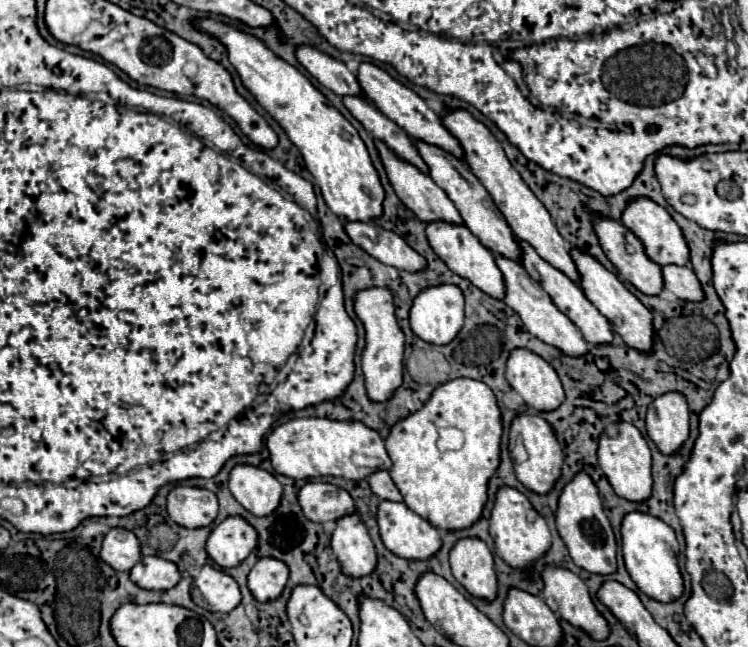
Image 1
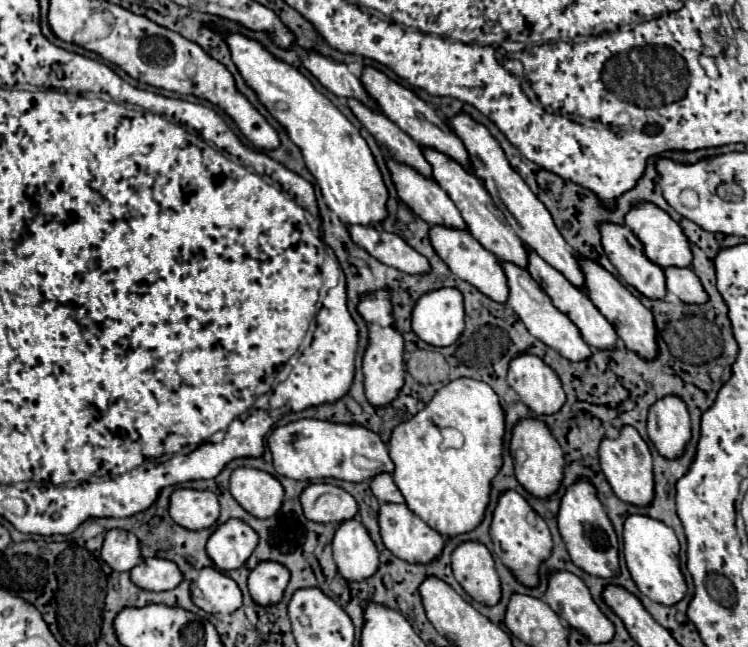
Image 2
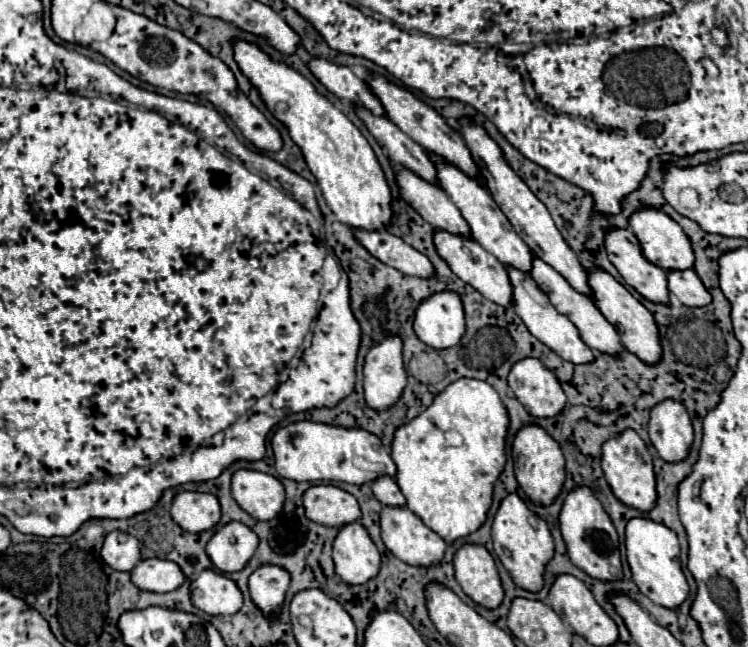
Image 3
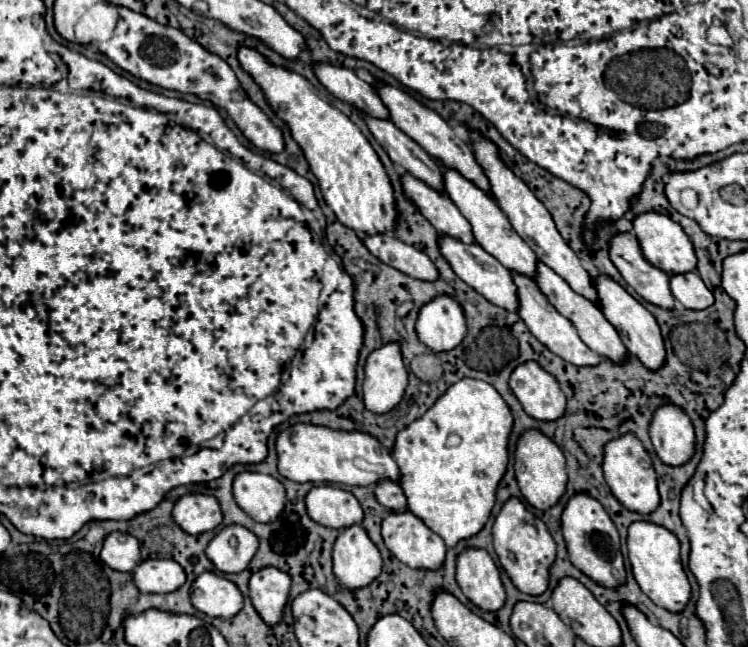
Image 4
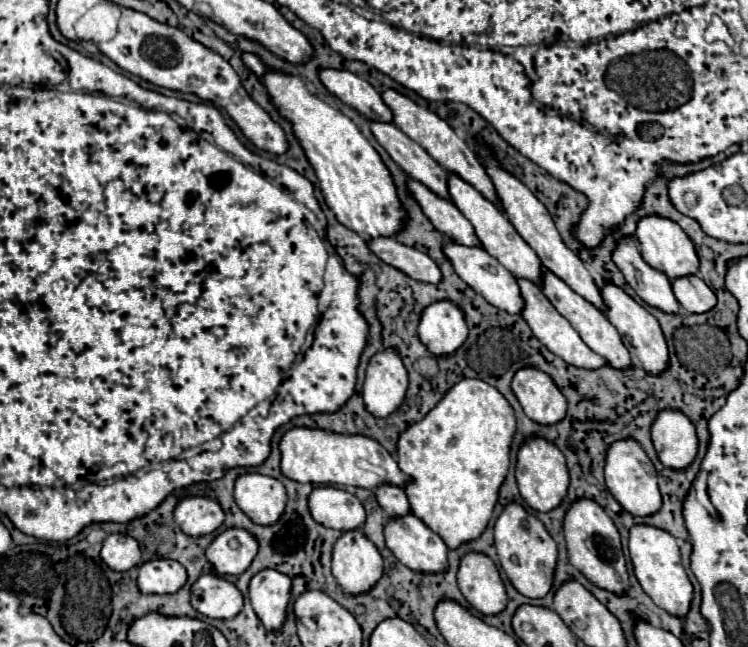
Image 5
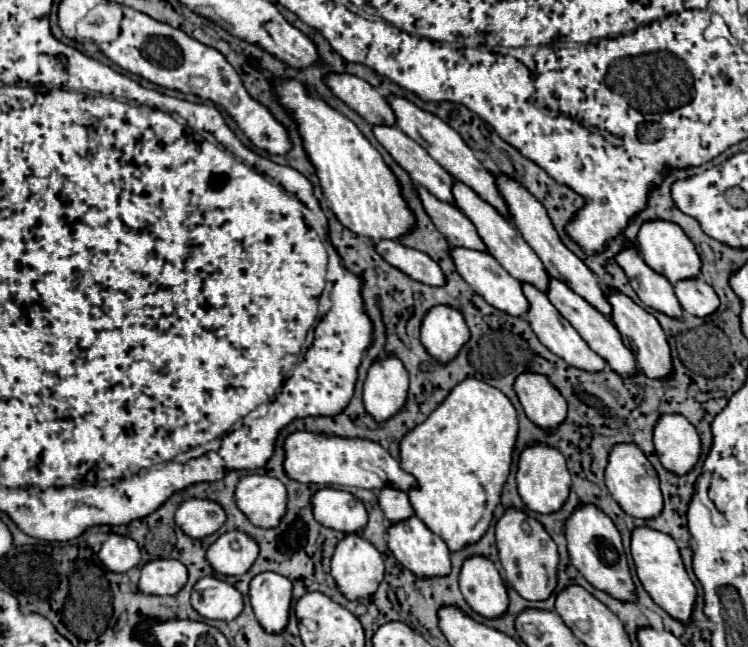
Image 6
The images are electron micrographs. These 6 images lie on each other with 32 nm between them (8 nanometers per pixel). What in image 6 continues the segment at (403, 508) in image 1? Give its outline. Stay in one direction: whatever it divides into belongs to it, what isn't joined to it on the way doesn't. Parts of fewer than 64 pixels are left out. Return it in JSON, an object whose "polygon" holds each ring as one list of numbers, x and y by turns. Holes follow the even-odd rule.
{"polygon":[[416,516,394,524,388,528,390,534,390,542,388,548,392,550,394,558,406,568,410,570,414,576,448,576,450,574,450,550,444,544,444,540,440,536,436,536,434,532,430,532,424,522]]}

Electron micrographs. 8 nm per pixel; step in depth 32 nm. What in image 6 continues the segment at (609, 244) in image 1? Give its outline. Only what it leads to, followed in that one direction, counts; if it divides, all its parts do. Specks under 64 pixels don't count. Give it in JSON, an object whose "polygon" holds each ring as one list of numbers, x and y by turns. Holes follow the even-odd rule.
{"polygon":[[636,248,622,250,616,256,616,262,624,268,634,292,648,308,654,308,656,312,662,312,676,320,684,316,672,284,664,276,656,274,648,264,644,264]]}

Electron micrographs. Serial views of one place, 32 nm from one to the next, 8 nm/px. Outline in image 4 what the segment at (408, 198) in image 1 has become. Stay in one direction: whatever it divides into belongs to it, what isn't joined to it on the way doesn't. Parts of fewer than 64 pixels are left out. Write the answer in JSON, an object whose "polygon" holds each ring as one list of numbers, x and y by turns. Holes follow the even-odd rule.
{"polygon":[[408,172,402,178,404,192,406,196,420,208,424,218,432,222,432,226,446,236,452,236,464,244,474,244,474,234,470,222,460,214,456,204,446,196,436,190,432,190,428,184,422,180,410,176]]}

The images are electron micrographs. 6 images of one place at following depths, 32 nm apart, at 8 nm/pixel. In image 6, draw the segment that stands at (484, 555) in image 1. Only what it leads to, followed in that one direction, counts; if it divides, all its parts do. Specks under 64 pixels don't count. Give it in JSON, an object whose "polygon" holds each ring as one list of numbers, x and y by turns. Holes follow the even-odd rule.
{"polygon":[[472,556,460,572,460,590,468,606,484,618,500,618,508,610,508,592,496,566,482,556]]}

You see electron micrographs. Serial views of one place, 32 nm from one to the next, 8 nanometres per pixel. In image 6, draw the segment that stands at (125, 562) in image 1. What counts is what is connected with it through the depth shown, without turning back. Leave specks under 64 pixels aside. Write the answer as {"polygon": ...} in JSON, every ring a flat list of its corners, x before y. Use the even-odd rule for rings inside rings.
{"polygon":[[112,534,102,544,98,558,110,572,128,572,140,562,140,548,132,538]]}

